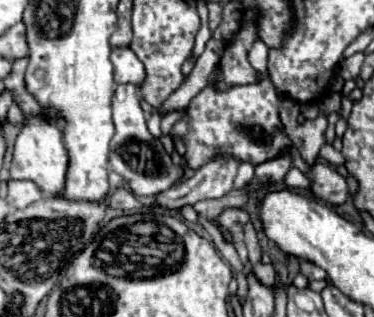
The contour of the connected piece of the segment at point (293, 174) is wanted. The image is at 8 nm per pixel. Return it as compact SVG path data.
M291 168L285 176L285 186L289 188L307 188L309 186L309 180L305 178L305 174L299 170L299 168Z

